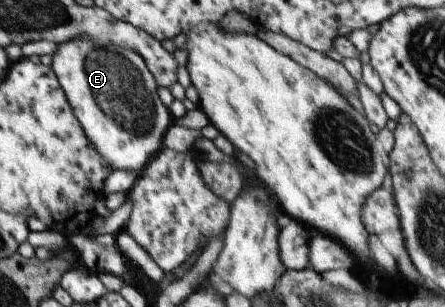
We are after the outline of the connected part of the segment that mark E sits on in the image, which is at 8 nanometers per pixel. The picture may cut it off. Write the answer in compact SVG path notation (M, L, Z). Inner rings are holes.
M78 36L58 45L56 54L52 55L51 68L86 138L104 158L104 164L111 171L133 170L140 175L147 164L162 150L164 136L173 123L171 113L160 101L158 86L144 60L131 49L115 45L102 48L94 40Z

